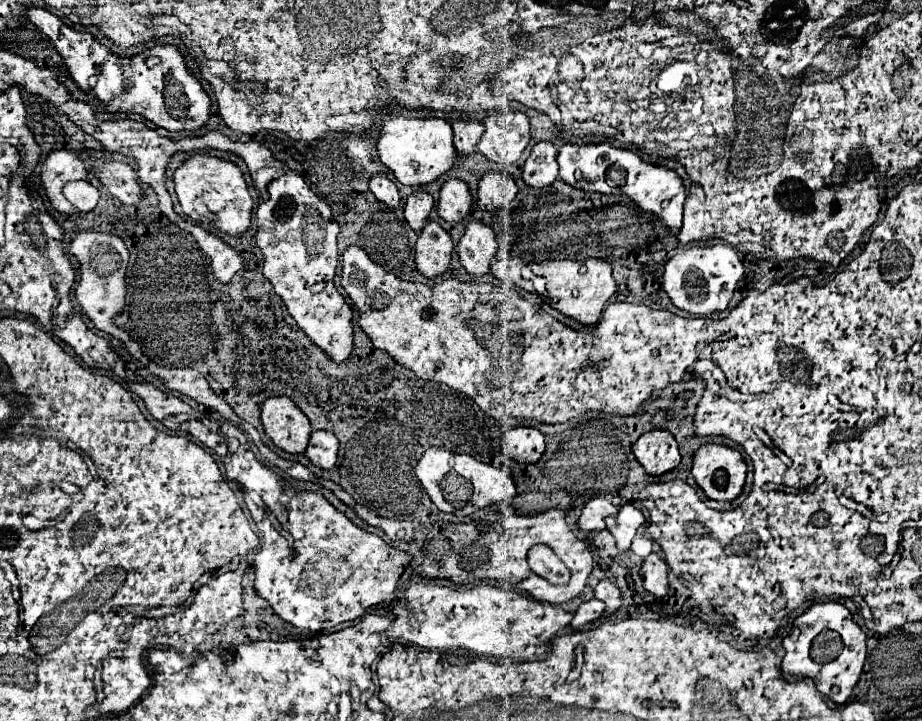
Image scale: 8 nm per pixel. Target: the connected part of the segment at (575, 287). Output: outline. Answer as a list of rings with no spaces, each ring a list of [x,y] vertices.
[[[591,257],[585,263],[579,263],[573,259],[553,259],[553,261],[543,261],[543,263],[529,263],[529,267],[535,275],[545,277],[549,305],[561,311],[563,315],[577,319],[579,323],[589,323],[589,325],[597,323],[601,319],[605,303],[617,289],[615,279],[613,279],[613,269],[603,259]]]

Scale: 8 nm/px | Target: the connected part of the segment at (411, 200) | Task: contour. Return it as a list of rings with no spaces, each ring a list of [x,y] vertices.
[[[415,191],[405,201],[405,219],[407,223],[419,231],[429,219],[429,211],[433,207],[433,197],[427,191]]]

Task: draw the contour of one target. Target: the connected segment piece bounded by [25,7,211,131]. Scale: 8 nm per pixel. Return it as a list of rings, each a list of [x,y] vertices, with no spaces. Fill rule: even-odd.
[[[27,7],[25,17],[53,41],[65,65],[69,67],[73,81],[83,91],[89,89],[89,77],[97,77],[97,85],[89,93],[101,99],[107,105],[107,111],[139,113],[169,131],[195,131],[207,123],[211,99],[197,77],[189,71],[181,51],[175,45],[161,43],[133,57],[121,57],[109,53],[109,49],[101,45],[89,31],[75,31],[43,7]],[[149,55],[159,59],[153,67],[147,67],[143,63],[143,59]]]

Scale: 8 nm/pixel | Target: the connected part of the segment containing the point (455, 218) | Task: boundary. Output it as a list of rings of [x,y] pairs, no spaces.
[[[449,177],[439,191],[437,201],[439,215],[449,223],[461,223],[469,215],[469,209],[471,209],[471,193],[467,183],[457,177]]]

